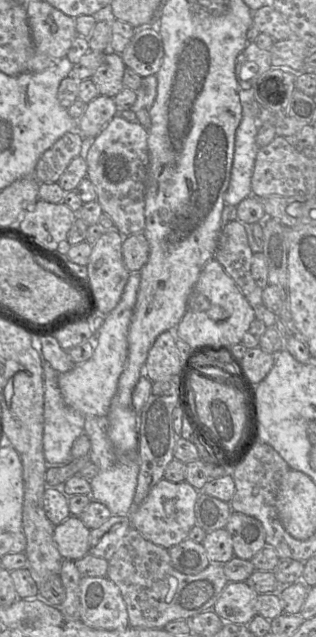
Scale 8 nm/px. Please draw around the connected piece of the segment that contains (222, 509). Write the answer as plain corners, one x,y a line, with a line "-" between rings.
200,493
195,503
195,525
206,533
225,528
232,512
229,502

